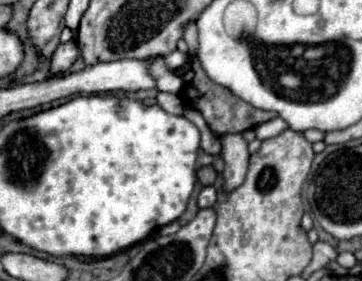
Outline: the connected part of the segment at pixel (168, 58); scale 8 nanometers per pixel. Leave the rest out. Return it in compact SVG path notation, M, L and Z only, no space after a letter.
M174 50L174 52L170 52L170 54L164 56L164 64L166 64L166 68L168 68L170 72L176 72L176 70L182 68L184 62L188 62L188 60L190 60L190 54L184 54L184 52L180 52L180 50Z

